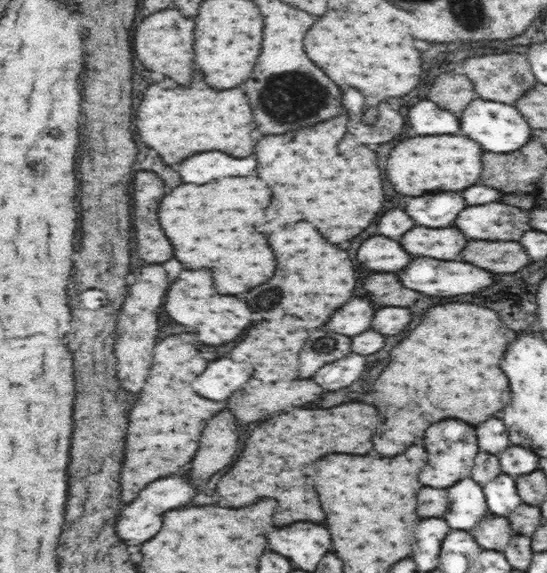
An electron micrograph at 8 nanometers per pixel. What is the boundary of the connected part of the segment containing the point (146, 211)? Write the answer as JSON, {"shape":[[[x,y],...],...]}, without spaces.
{"shape":[[[156,173],[134,175],[134,239],[138,255],[148,263],[164,263],[174,257],[172,245],[158,225],[158,203],[164,193],[164,183]]]}

